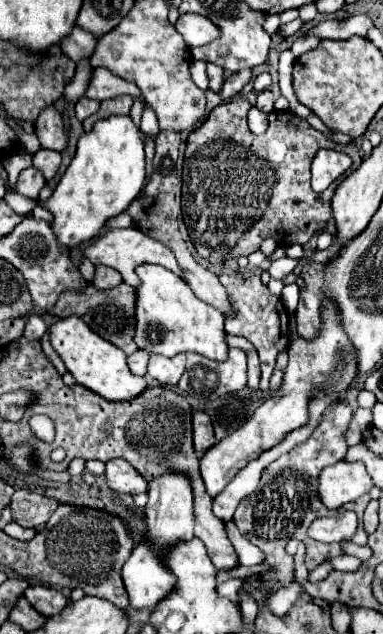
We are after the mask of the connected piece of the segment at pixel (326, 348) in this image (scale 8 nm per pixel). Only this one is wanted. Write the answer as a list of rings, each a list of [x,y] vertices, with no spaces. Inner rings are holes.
[[[323,300],[321,304],[319,334],[313,340],[305,340],[301,336],[291,340],[287,354],[289,364],[285,368],[281,388],[273,392],[241,428],[213,444],[201,458],[201,478],[211,498],[215,498],[251,460],[281,444],[289,432],[309,422],[307,408],[317,388],[325,388],[325,392],[347,392],[349,384],[353,384],[353,376],[357,376],[357,352],[353,352],[353,344],[349,344],[349,336],[345,336],[345,330],[341,328],[337,306],[331,300]]]

